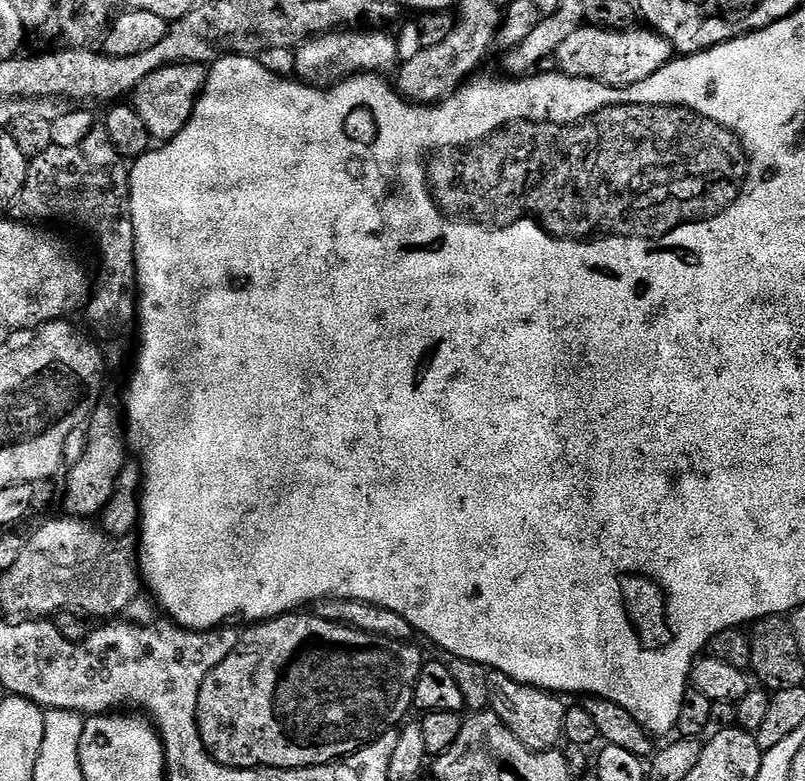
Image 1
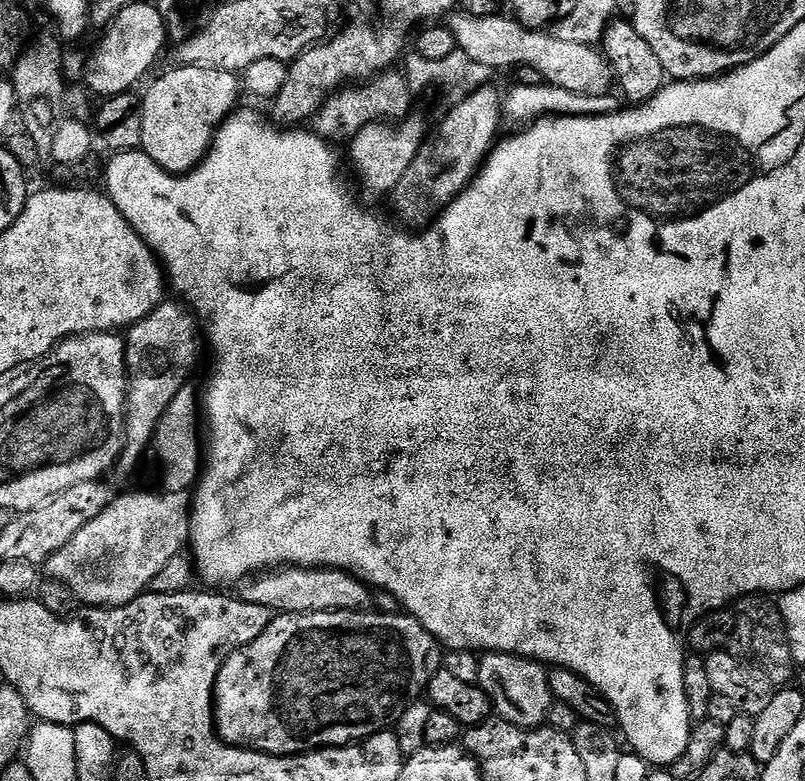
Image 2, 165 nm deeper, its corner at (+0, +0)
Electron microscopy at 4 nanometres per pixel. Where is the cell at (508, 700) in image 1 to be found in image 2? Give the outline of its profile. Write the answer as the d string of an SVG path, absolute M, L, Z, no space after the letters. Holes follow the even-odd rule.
M489 652L480 656L478 684L480 689L491 698L495 715L499 719L519 728L543 728L548 723L550 708L554 703L548 673L549 669L545 665L534 660L527 660L525 656L515 656L505 652Z

